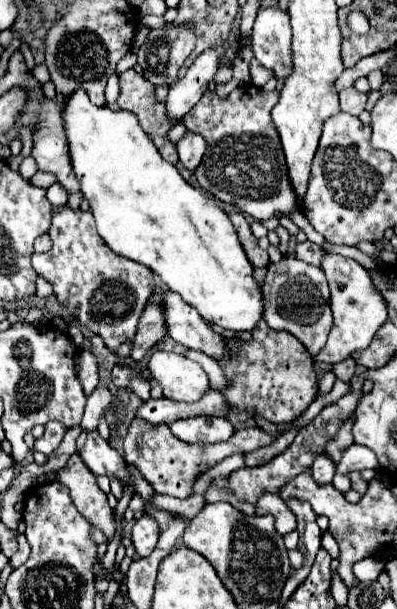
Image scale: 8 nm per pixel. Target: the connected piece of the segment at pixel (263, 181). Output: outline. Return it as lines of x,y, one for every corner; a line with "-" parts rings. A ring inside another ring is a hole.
252,83
236,87
226,99
206,91
196,107
182,119
182,123
190,131
200,133
208,145
202,163
194,171
200,187
216,199
240,207
256,221
266,221
276,211
298,211
296,193
288,181
280,137
270,119
270,111
278,99
280,93
276,89
266,93

